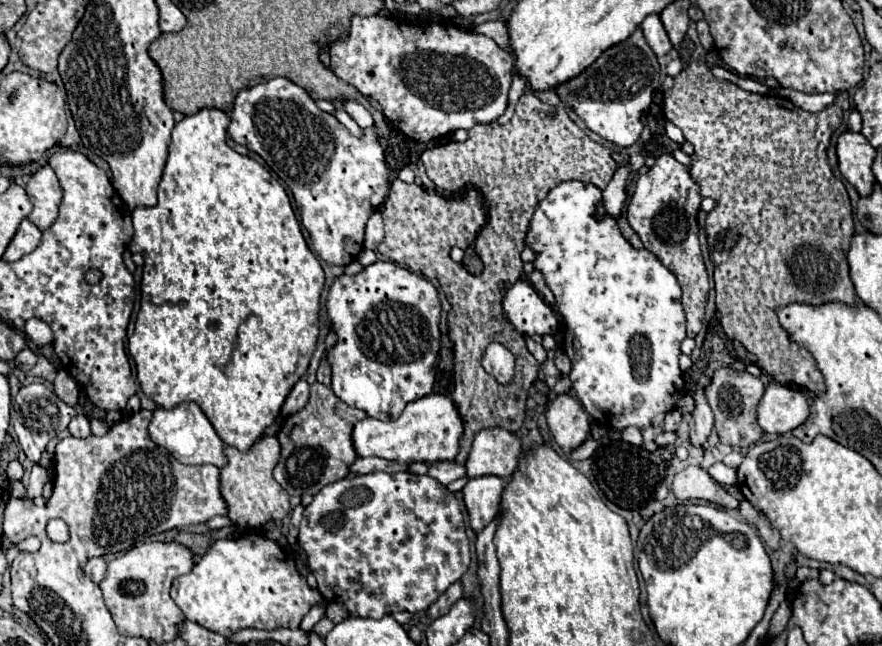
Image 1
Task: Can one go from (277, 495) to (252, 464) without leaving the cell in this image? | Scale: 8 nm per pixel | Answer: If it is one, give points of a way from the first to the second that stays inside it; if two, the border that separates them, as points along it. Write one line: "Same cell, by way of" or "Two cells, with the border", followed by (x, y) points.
Same cell, by way of (260, 481)

